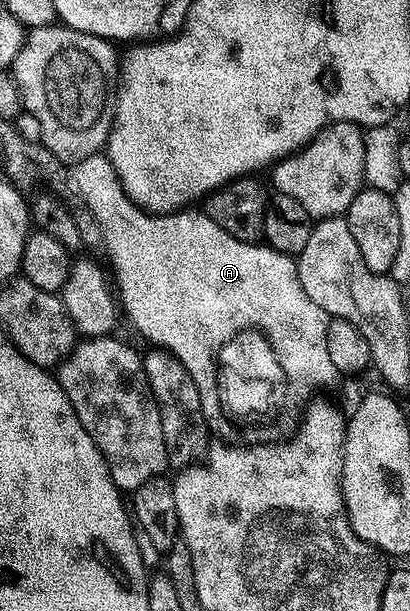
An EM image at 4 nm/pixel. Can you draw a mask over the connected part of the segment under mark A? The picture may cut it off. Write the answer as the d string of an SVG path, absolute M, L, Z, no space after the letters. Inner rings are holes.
M98 153L92 155L83 161L72 164L68 170L68 186L71 188L71 191L73 189L74 193L81 198L79 199L80 202L91 211L92 216L95 217L95 221L99 223L99 228L102 230L103 251L109 254L107 263L115 276L115 287L119 292L120 306L123 308L124 314L125 311L129 314L130 320L128 319L128 322L142 340L147 341L147 339L150 339L157 346L154 348L164 349L188 373L188 377L195 383L199 393L200 407L203 409L204 419L209 427L210 434L216 438L217 436L221 437L222 439L220 440L229 441L231 440L230 423L234 423L237 419L249 419L249 424L253 426L249 431L250 440L260 441L265 445L273 445L278 441L288 440L295 424L298 422L299 413L304 412L307 404L316 396L313 394L316 393L317 387L325 387L328 383L333 383L336 379L339 379L339 372L335 369L335 365L331 365L331 357L327 354L327 325L331 317L326 311L319 309L319 305L315 305L315 301L311 301L311 297L307 297L307 293L303 293L303 285L299 285L294 256L284 255L281 251L276 251L275 248L262 245L260 242L244 243L239 241L235 237L231 237L231 233L219 229L219 225L215 225L215 221L211 221L211 217L207 217L197 209L182 209L174 211L171 215L150 215L143 208L136 207L127 197L119 177L111 165L108 154ZM258 324L261 325L259 330L267 333L268 337L268 341L261 343L261 347L265 347L265 359L253 359L253 347L229 347L225 344L232 336L237 335L241 331L253 330ZM261 371L269 371L269 375L273 375L273 371L277 371L277 391L289 391L289 387L294 389L294 409L292 411L281 411L281 415L277 415L277 423L273 423L273 415L265 415L265 411L257 411L257 407L229 407L229 411L225 415L219 402L221 379L229 379L229 375L233 375L233 379L237 379L237 375L245 375L245 379L253 379L253 375L261 375ZM261 423L269 423L269 427L265 427L265 431L256 431L254 427L261 427Z

